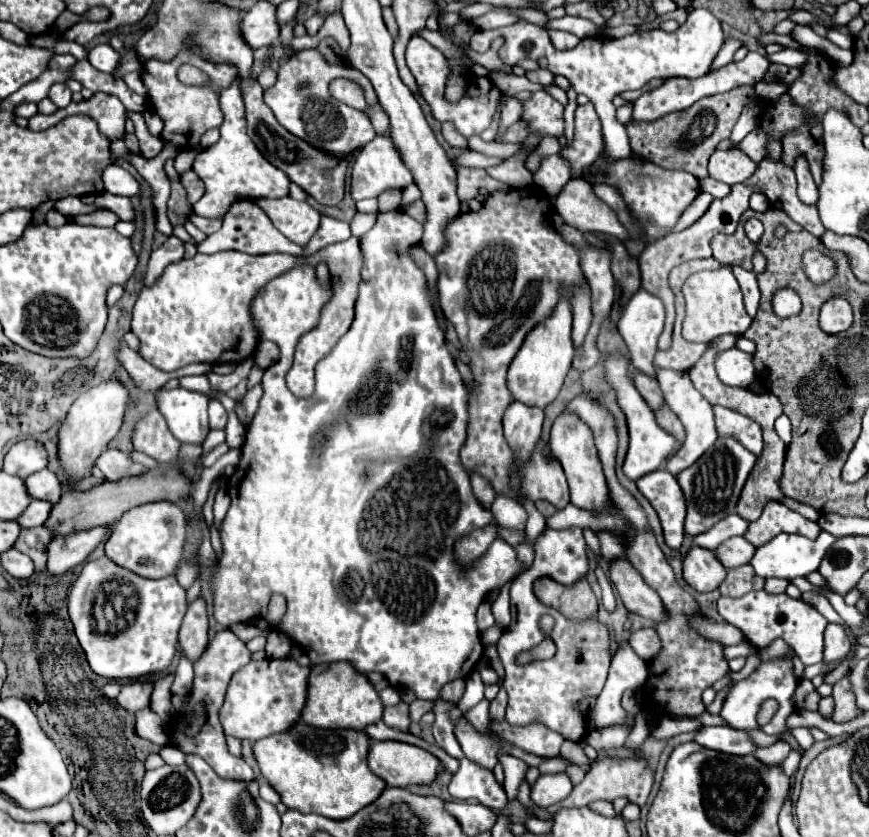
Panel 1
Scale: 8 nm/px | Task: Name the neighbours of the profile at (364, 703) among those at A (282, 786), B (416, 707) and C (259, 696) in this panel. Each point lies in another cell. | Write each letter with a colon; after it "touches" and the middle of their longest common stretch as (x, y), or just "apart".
A: touches (330, 728)
B: apart
C: touches (305, 693)

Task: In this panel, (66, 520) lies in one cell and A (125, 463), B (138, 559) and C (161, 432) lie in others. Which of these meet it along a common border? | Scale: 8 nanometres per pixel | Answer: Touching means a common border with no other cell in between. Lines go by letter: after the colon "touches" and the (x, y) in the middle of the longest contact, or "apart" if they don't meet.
A: touches (127, 477)
B: touches (144, 503)
C: touches (166, 464)

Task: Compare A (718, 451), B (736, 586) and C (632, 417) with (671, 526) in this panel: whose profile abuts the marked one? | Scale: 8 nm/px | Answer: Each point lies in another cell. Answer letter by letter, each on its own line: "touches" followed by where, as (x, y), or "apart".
A: touches (684, 501)
B: apart
C: touches (648, 472)

